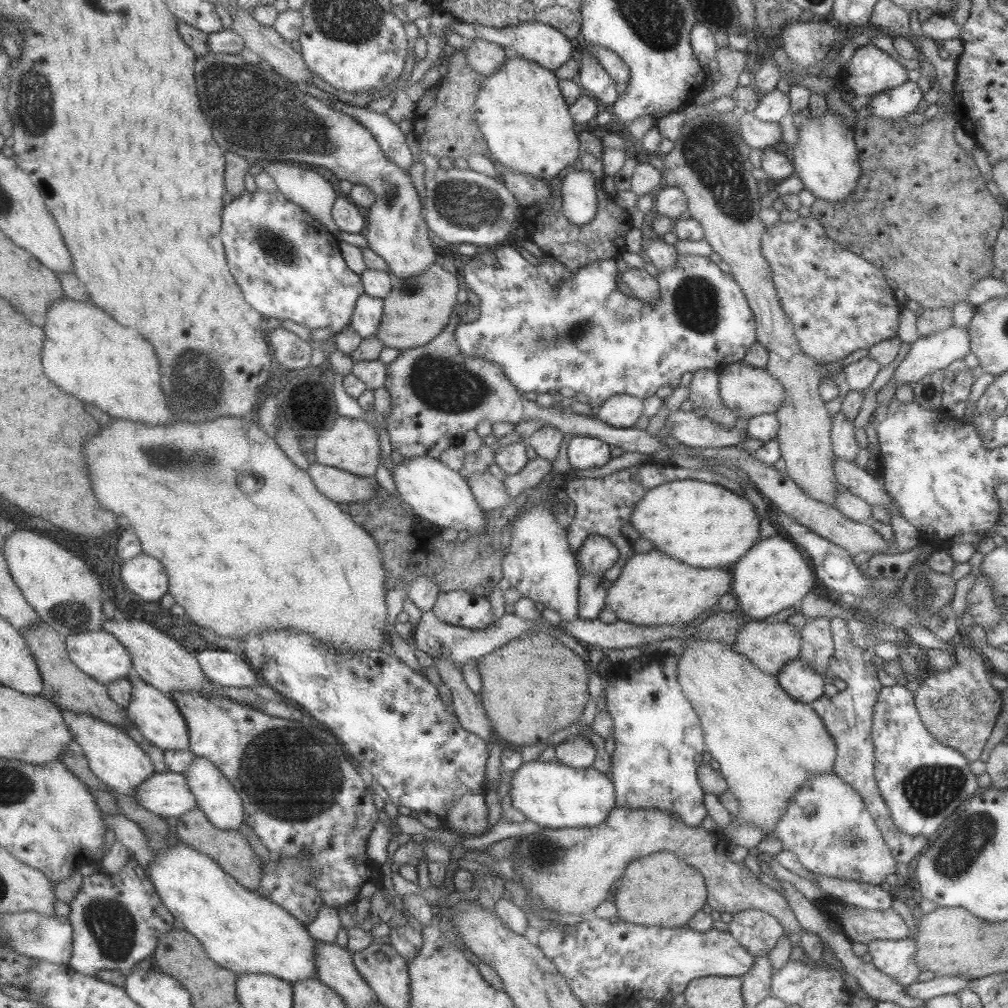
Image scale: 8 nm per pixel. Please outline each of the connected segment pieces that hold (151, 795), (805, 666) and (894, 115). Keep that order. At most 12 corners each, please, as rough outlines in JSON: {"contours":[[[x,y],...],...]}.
{"contours":[[[169,770],[134,786],[141,808],[177,818],[197,807],[185,777]],[[798,657],[785,662],[776,680],[803,704],[823,697],[823,676]],[[908,80],[871,95],[871,116],[895,123],[915,111],[922,93]]]}

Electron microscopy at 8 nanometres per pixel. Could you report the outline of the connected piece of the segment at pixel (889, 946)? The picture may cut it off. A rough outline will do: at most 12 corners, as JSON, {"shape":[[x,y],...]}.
{"shape":[[911,937],[872,940],[868,953],[879,972],[906,987],[922,971]]}

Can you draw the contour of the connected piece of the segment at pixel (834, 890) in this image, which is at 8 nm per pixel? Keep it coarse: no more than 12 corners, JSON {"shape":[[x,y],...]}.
{"shape":[[814,875],[835,900],[865,910],[885,910],[895,897],[879,885]]}

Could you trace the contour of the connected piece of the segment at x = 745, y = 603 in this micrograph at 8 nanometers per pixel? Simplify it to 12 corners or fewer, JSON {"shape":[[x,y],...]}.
{"shape":[[759,538],[729,569],[741,612],[797,607],[815,582],[801,550]]}

